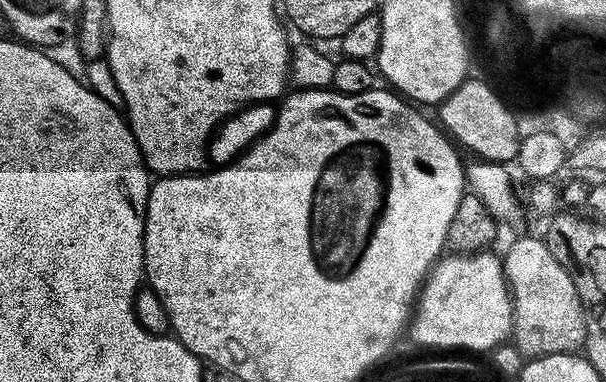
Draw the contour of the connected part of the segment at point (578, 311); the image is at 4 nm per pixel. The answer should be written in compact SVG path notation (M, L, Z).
M539 236L520 237L505 253L504 279L508 282L508 290L512 293L512 331L511 340L525 358L545 357L546 355L562 355L563 353L579 354L584 347L586 331L586 307L580 302L580 293L574 287L574 279L554 259L550 247Z

